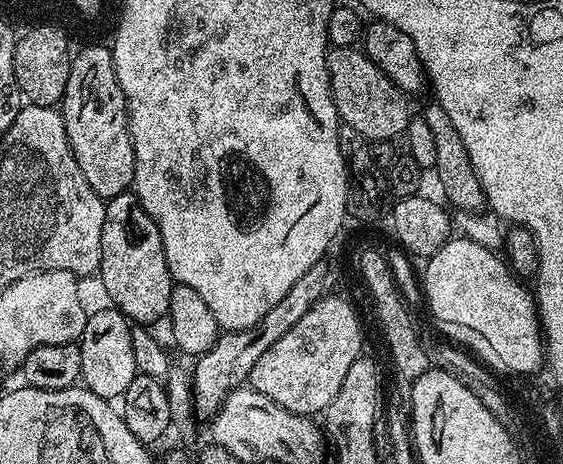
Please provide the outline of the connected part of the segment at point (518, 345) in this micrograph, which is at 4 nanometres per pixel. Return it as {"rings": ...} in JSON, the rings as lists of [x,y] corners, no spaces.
{"rings":[[[452,236],[442,248],[426,259],[424,266],[427,267],[423,274],[421,270],[421,290],[425,295],[425,305],[431,309],[437,321],[472,330],[477,337],[483,338],[482,345],[487,350],[495,347],[508,366],[515,370],[531,370],[531,367],[536,366],[543,356],[545,339],[539,324],[535,295],[528,287],[527,290],[523,287],[526,285],[512,274],[511,267],[496,251],[482,247],[469,238]]]}

